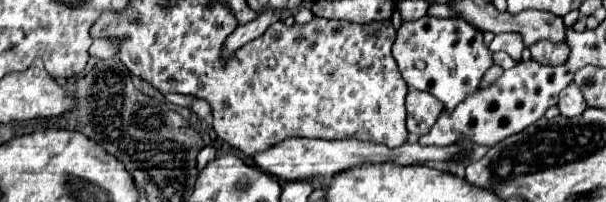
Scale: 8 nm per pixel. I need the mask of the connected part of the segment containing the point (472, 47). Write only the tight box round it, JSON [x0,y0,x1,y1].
[392,16,494,112]

